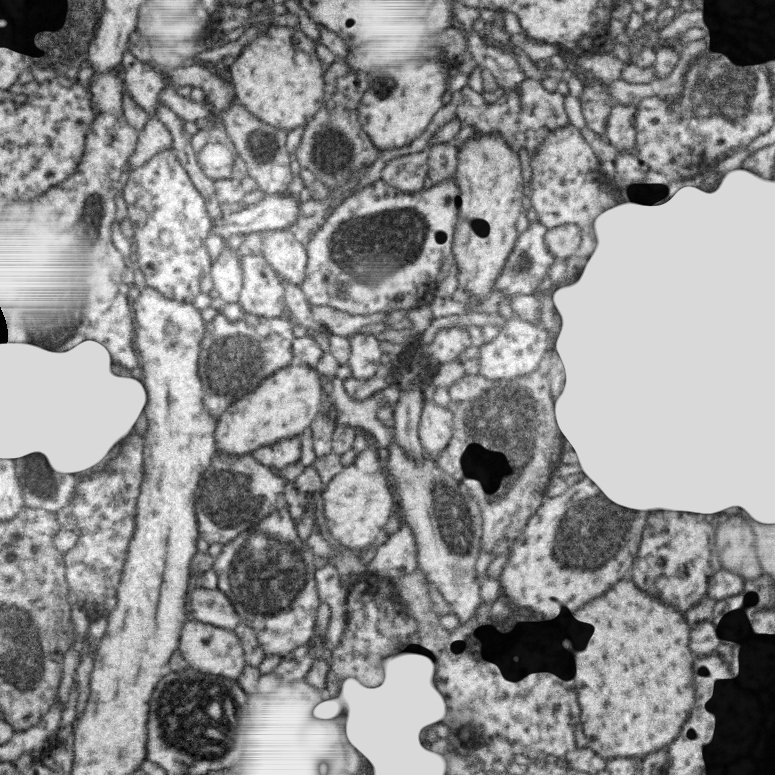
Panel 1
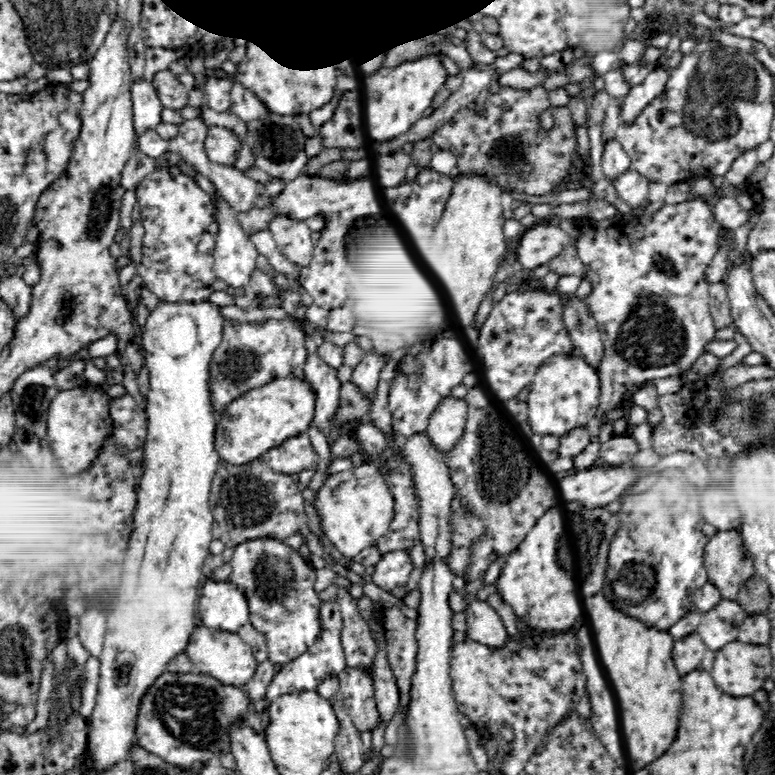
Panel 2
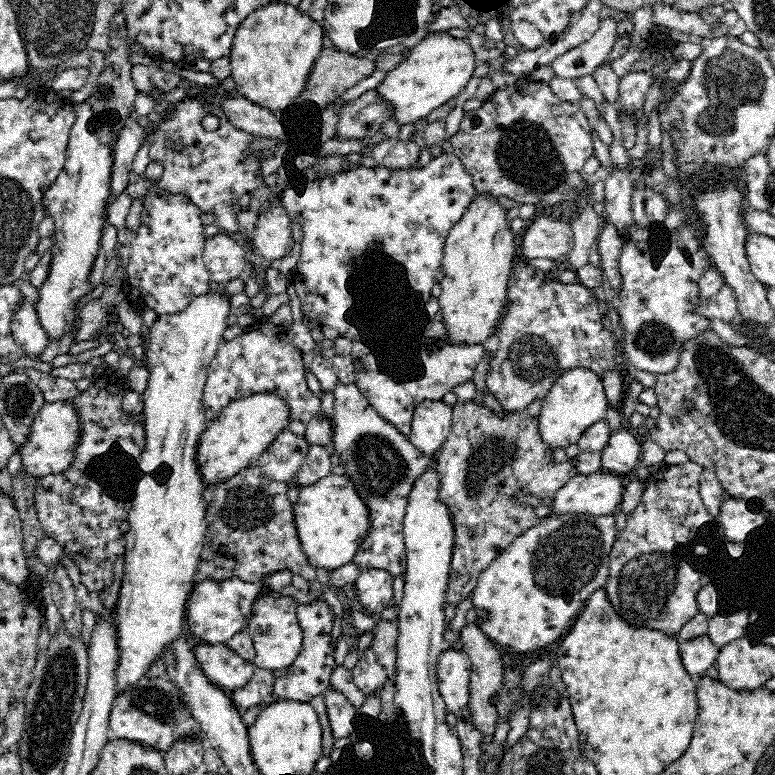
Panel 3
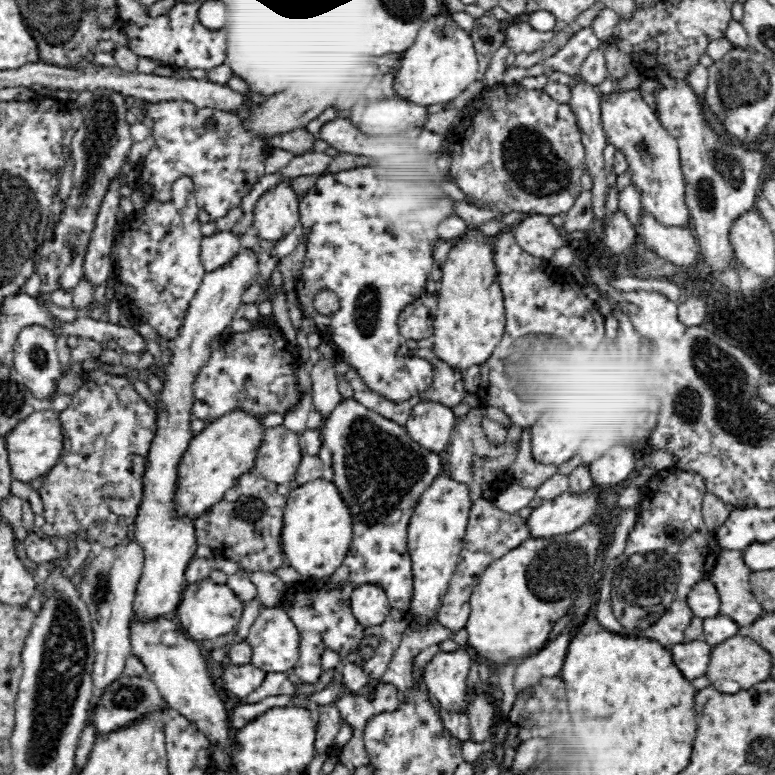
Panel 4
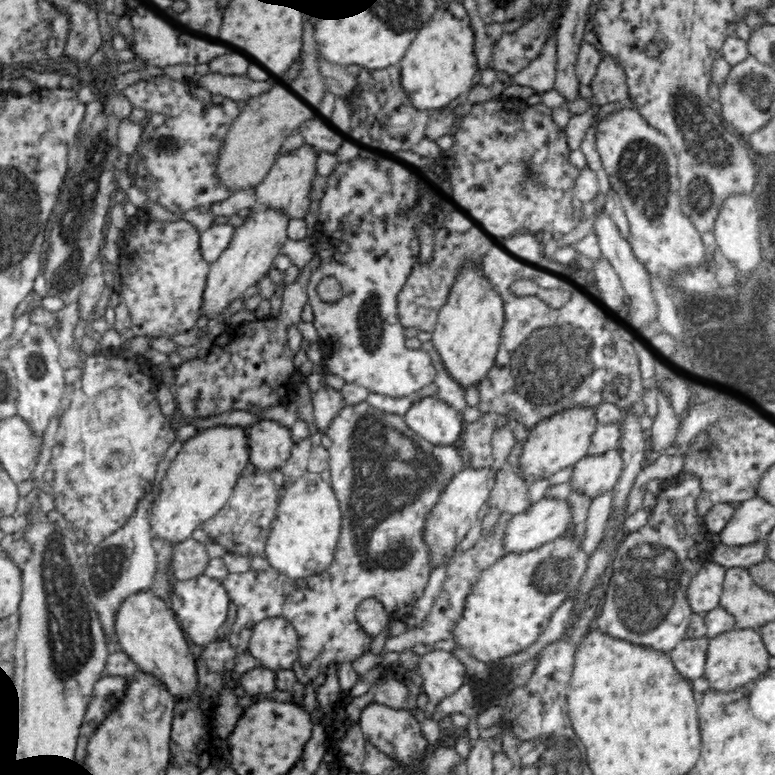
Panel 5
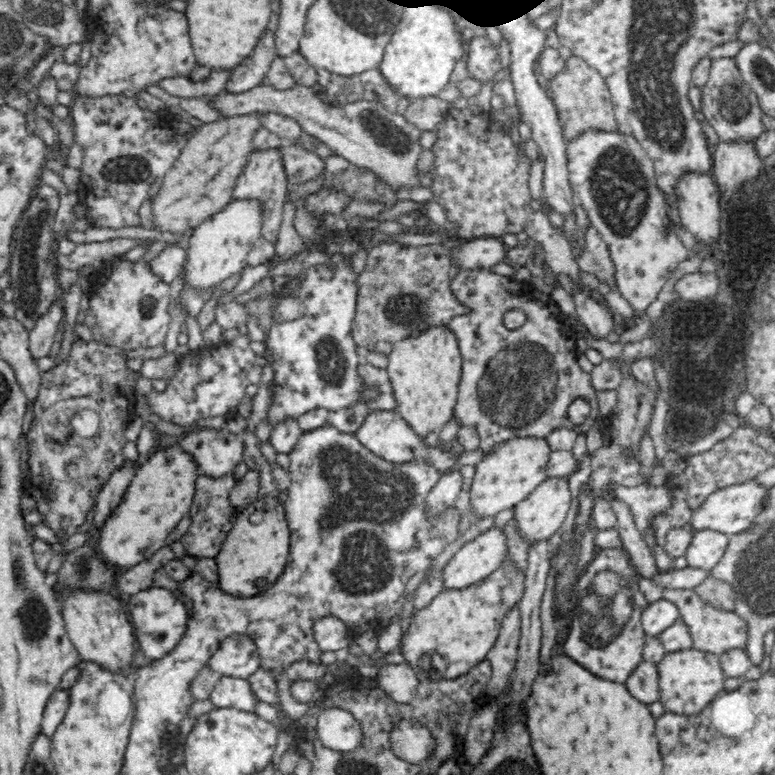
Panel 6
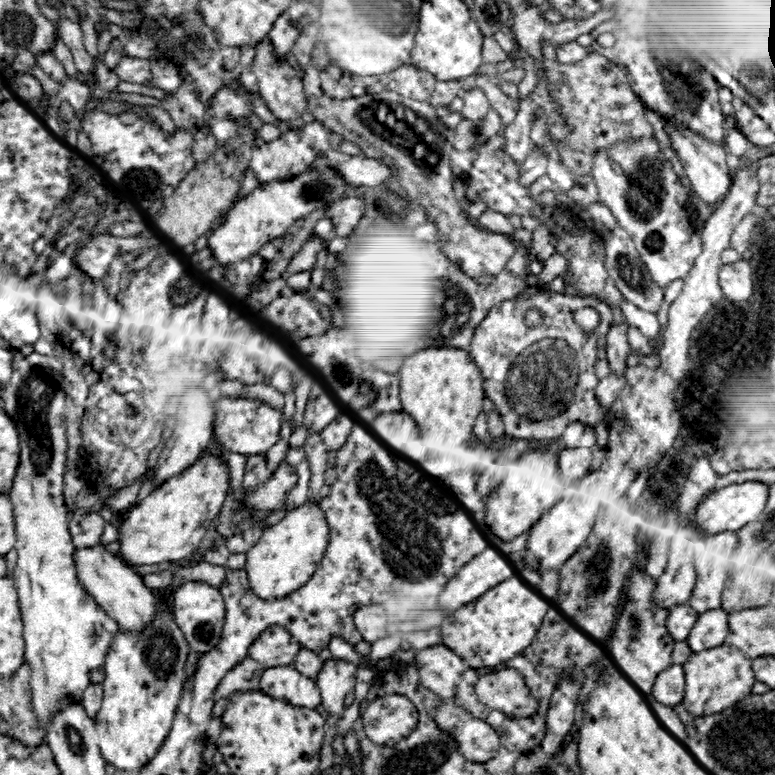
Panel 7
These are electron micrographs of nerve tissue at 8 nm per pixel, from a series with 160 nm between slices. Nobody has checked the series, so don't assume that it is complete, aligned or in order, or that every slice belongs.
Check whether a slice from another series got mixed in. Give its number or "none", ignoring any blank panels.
none

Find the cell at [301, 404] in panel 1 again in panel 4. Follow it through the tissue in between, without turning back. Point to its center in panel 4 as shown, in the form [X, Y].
[216, 459]

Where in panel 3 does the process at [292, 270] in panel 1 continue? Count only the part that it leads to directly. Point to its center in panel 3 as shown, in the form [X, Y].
[272, 237]

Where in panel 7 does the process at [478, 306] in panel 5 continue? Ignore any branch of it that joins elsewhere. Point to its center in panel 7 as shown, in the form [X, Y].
[442, 387]

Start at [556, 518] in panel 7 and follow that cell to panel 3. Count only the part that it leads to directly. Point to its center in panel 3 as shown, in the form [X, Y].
[622, 453]

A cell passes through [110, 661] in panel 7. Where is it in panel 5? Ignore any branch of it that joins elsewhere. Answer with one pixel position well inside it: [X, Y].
[128, 757]

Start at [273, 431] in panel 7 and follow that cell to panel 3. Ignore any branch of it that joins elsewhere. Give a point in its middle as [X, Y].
[282, 462]

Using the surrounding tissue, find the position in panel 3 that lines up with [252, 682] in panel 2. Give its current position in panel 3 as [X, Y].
[244, 685]

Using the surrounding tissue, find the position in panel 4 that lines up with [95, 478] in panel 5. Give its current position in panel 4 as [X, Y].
[94, 480]

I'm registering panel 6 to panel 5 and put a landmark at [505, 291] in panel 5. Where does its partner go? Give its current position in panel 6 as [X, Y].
[466, 309]

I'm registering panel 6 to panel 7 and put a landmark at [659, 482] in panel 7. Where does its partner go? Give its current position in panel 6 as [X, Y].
[637, 489]

